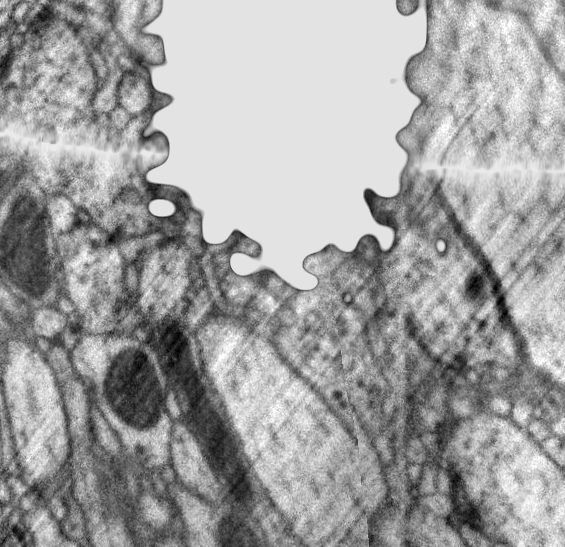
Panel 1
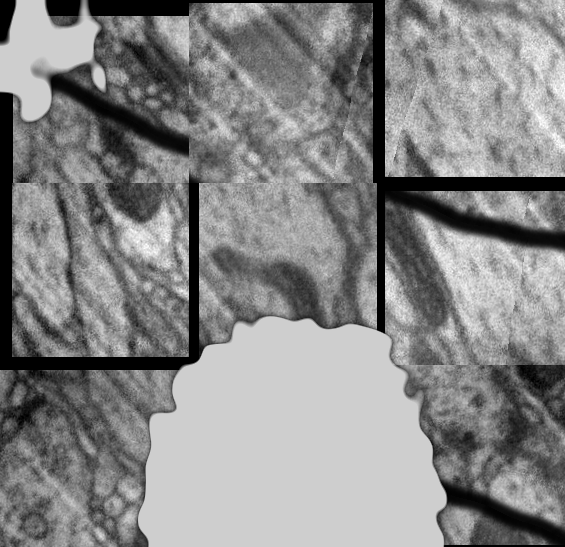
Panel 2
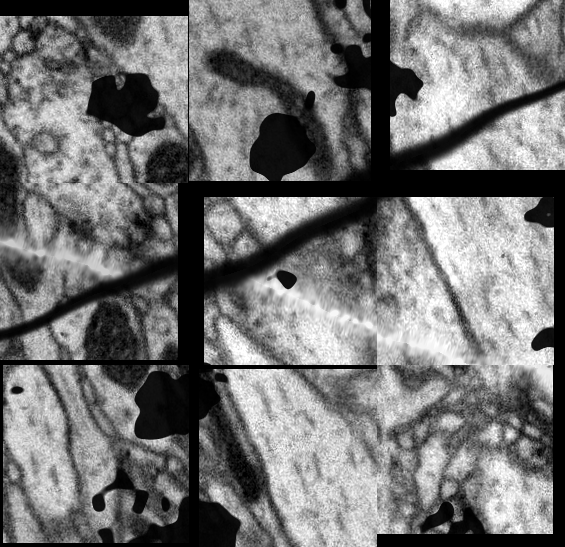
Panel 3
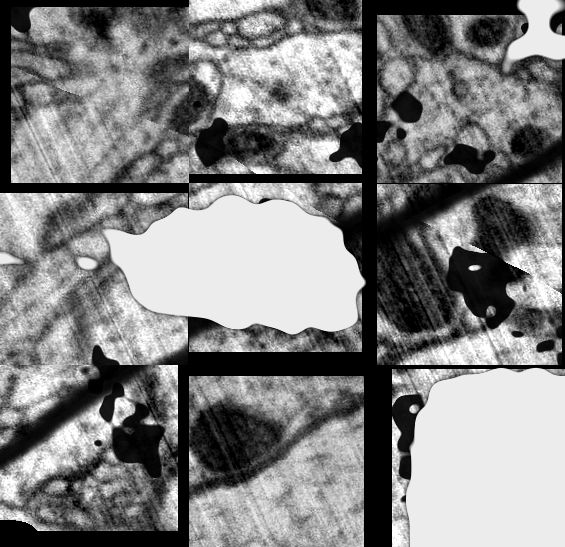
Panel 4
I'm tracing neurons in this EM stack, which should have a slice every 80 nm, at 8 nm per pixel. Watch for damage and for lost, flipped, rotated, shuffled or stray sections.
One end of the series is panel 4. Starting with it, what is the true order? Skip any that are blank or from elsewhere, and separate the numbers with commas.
4, 1, 2, 3

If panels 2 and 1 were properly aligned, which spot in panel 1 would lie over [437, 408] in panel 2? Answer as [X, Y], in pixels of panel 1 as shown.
[87, 203]

